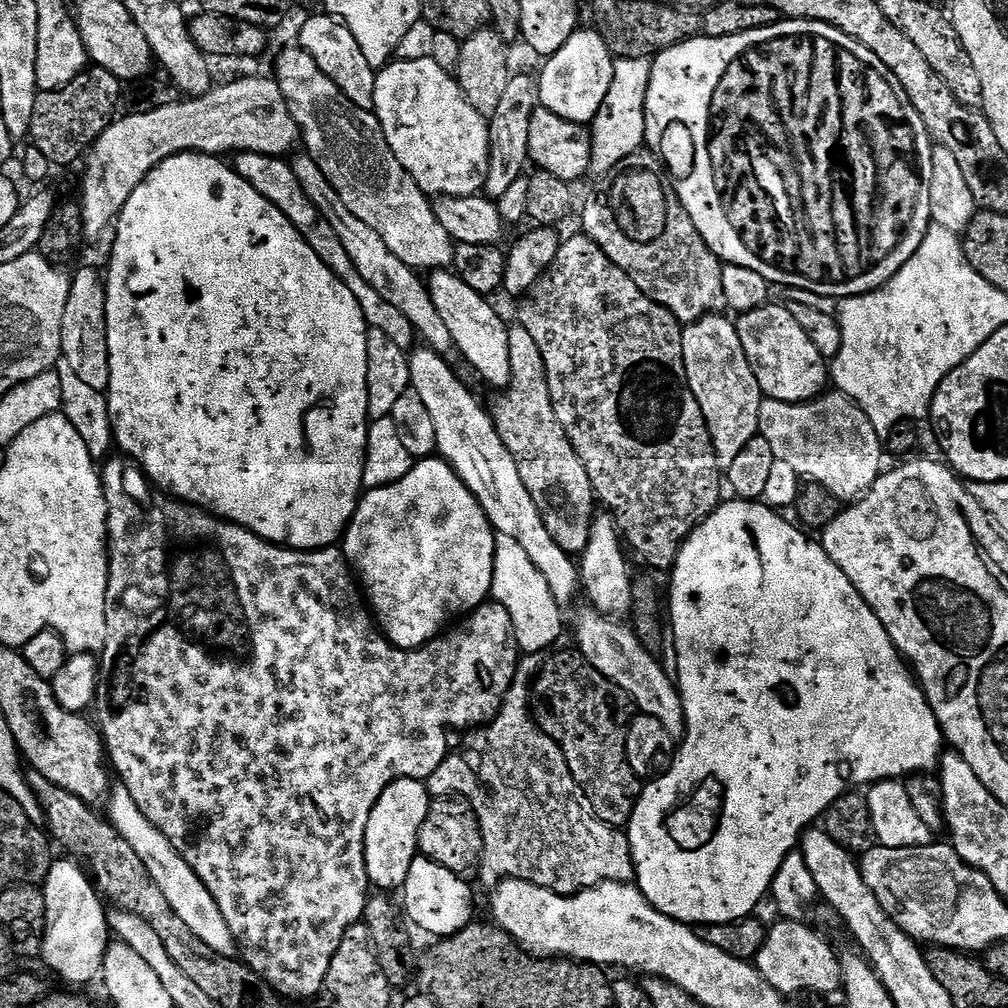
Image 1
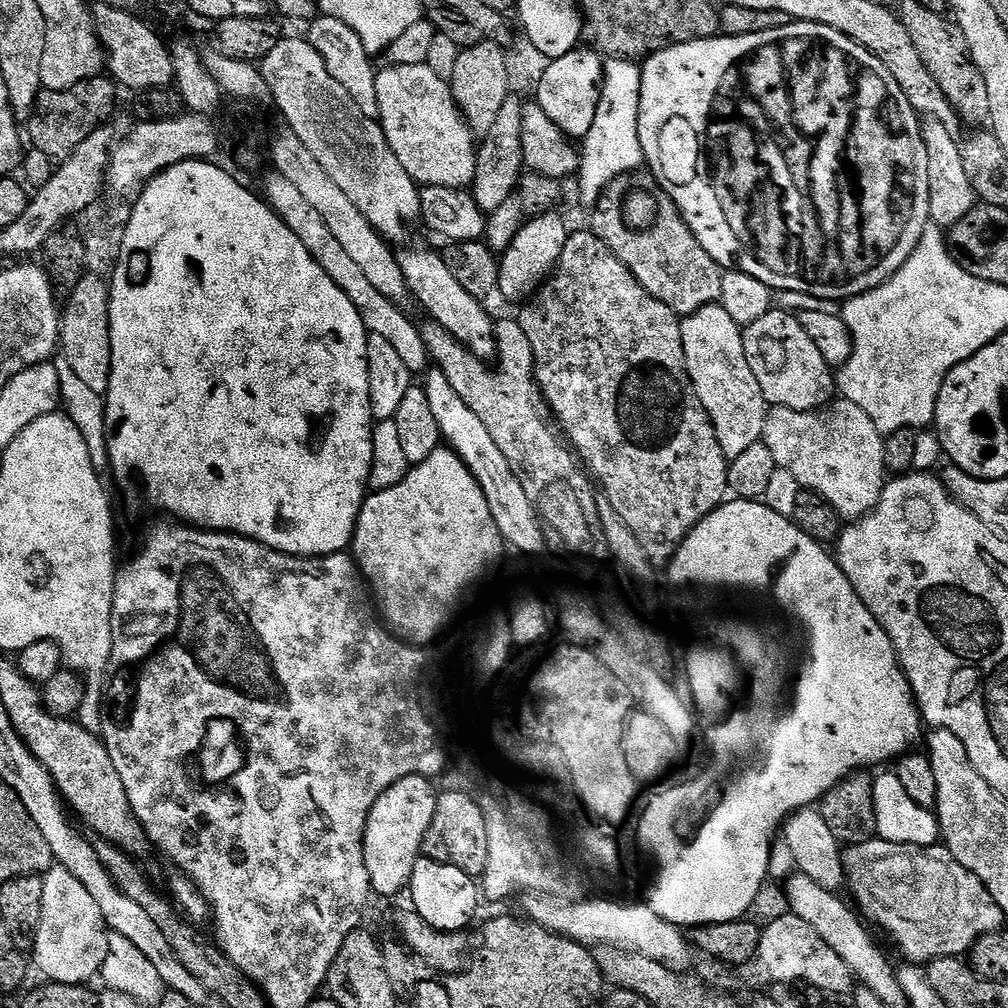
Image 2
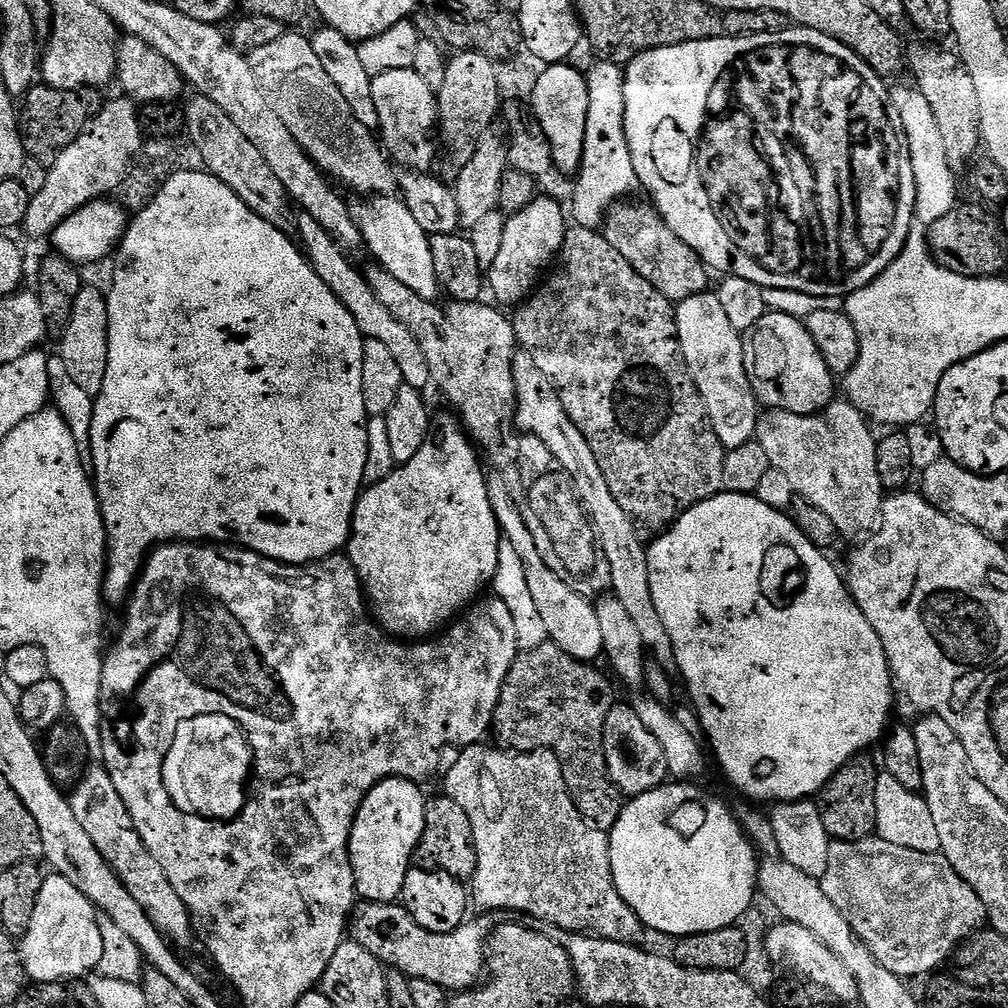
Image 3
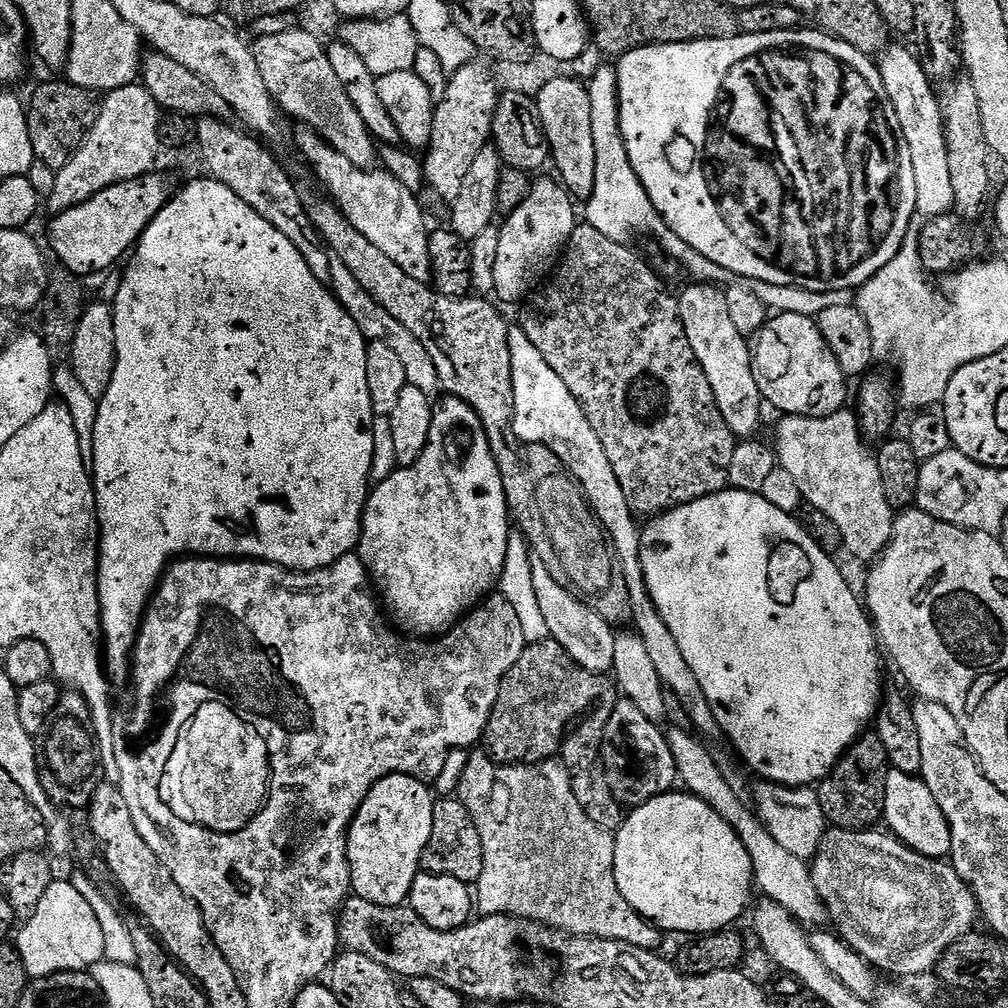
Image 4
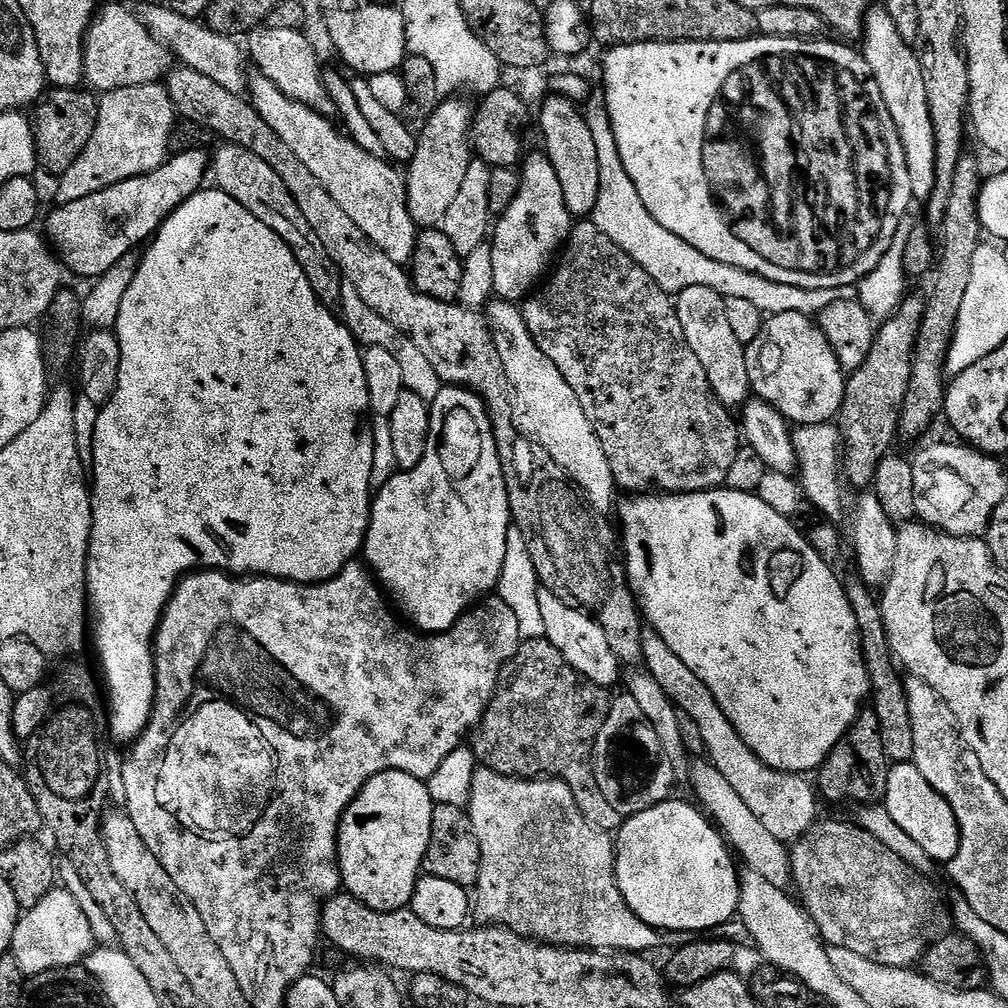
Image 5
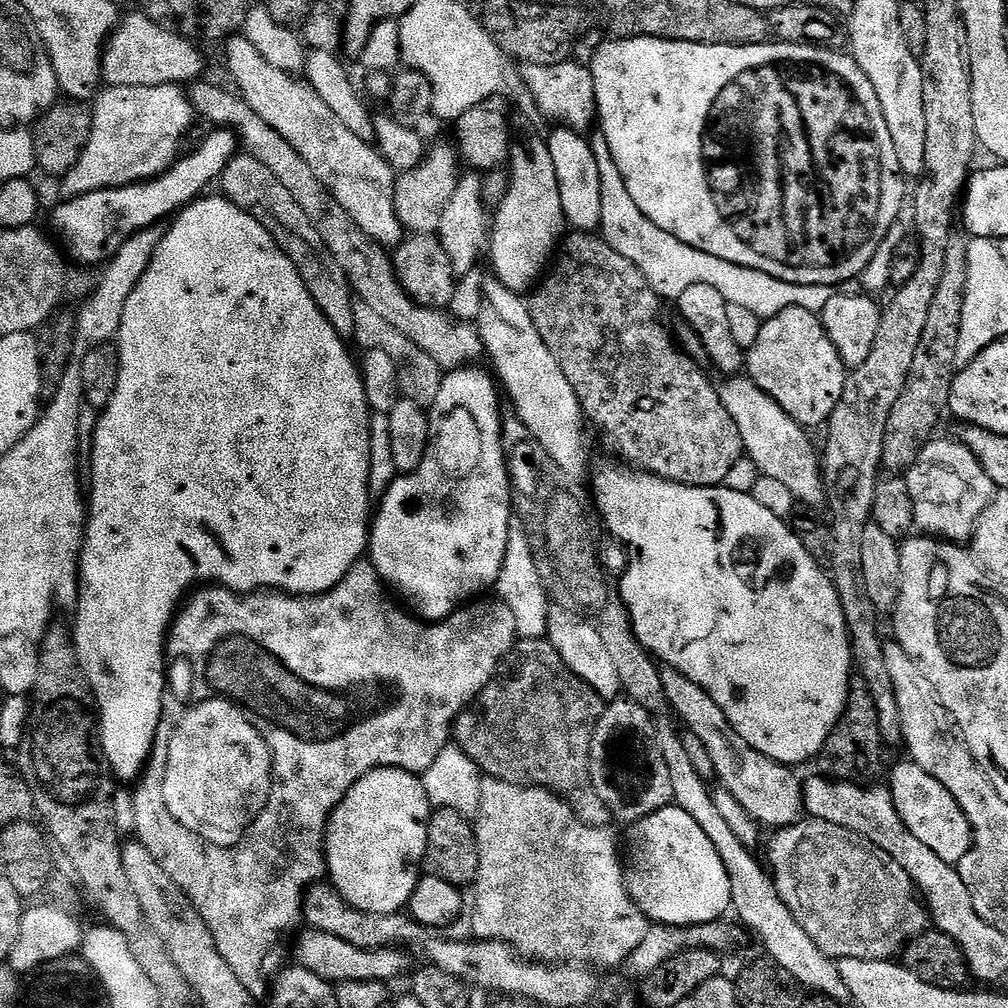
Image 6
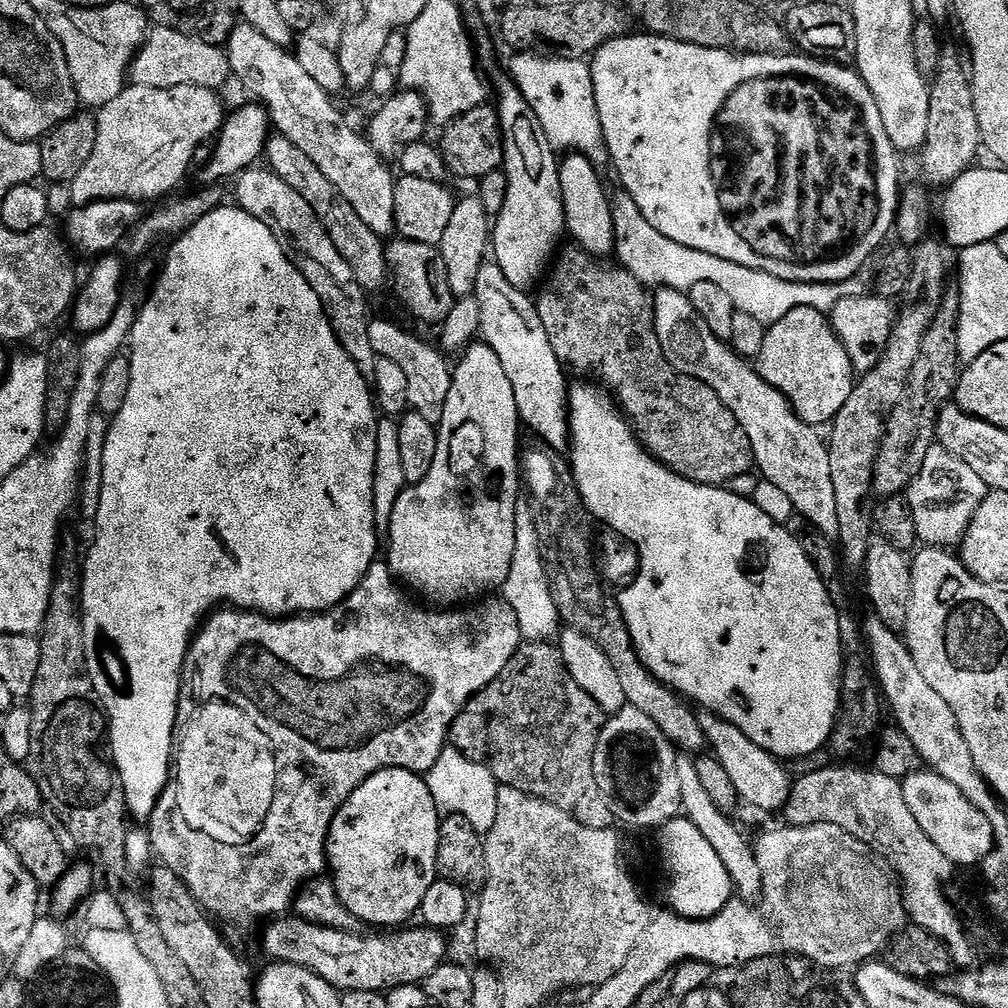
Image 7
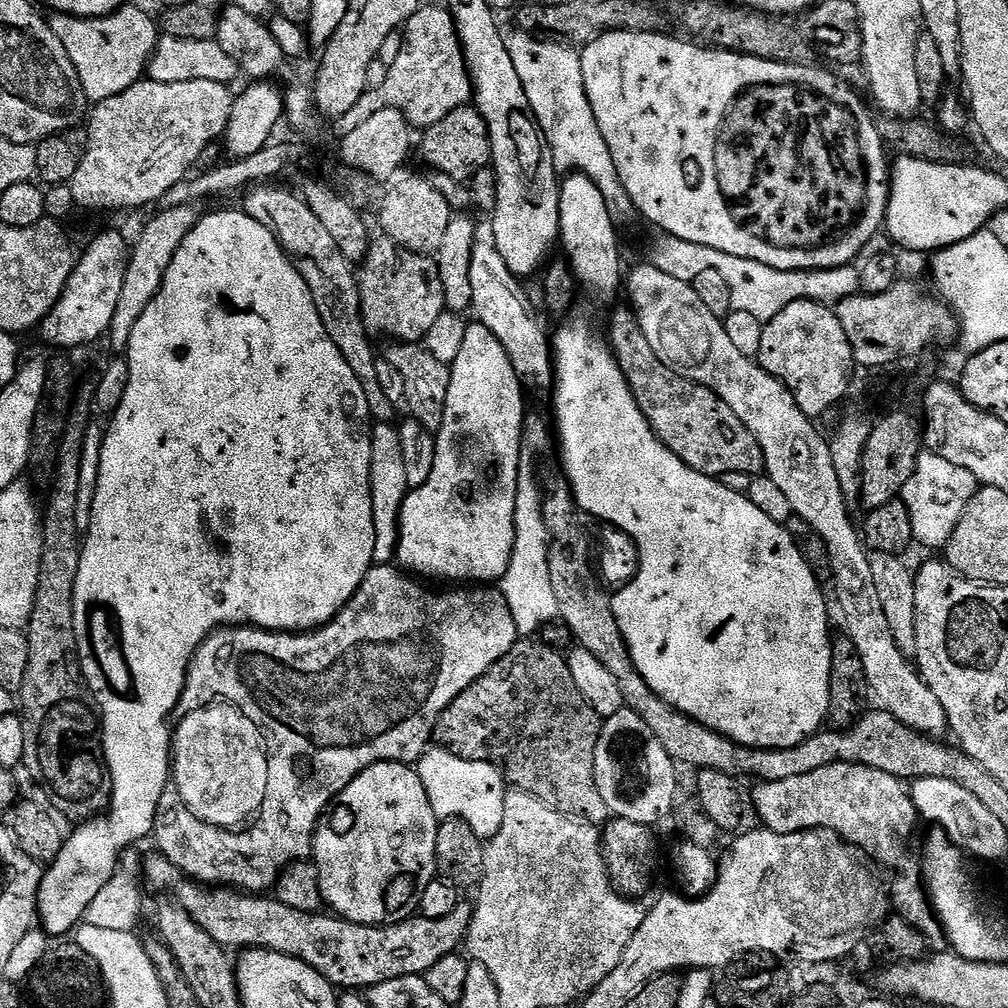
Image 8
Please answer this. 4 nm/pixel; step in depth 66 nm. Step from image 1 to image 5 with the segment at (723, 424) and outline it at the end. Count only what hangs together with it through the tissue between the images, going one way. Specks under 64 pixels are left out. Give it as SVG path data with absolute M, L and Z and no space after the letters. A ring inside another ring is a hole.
M690 286L676 294L674 299L678 322L682 322L686 342L690 350L698 354L698 362L702 362L706 370L706 378L710 378L712 393L730 410L743 409L753 395L748 369L749 353L746 345L738 342L738 337L730 326L725 297L710 290L710 286Z

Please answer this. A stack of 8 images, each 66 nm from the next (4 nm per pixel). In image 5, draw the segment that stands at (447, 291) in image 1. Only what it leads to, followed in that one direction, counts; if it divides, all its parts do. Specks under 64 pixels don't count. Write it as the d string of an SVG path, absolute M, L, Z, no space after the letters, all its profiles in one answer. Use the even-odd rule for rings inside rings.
M256 74L246 84L247 91L252 91L250 103L266 118L270 130L294 150L294 155L326 186L330 198L346 210L346 215L358 225L358 230L386 254L394 262L408 266L412 263L412 255L416 253L416 238L418 225L410 216L408 209L408 190L405 181L395 172L393 165L387 159L374 158L362 146L358 146L352 137L340 132L332 125L333 121L321 112L315 112L310 106L291 100L270 78Z

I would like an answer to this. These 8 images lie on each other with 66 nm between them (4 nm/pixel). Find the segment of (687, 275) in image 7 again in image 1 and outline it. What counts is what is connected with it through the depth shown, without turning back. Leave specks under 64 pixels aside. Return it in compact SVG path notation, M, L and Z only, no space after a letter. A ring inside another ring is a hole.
M617 59L614 66L610 90L590 125L592 136L589 173L594 176L604 175L622 161L637 155L644 144L645 96L651 63L647 59Z

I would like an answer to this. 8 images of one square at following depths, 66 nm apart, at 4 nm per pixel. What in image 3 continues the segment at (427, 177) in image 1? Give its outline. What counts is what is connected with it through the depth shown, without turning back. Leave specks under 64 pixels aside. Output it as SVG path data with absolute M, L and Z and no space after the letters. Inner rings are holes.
M412 68L387 70L372 77L375 109L378 110L378 132L387 155L408 170L428 172L436 160L438 140L438 92Z

